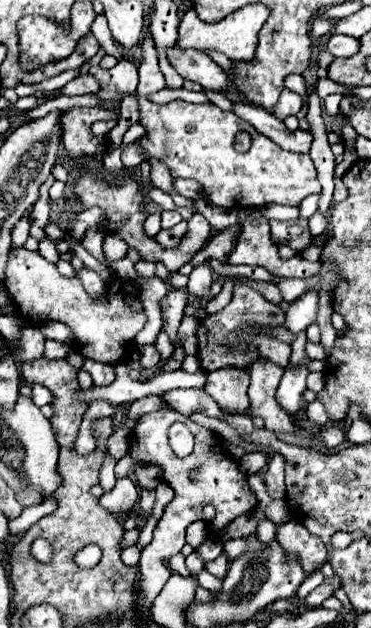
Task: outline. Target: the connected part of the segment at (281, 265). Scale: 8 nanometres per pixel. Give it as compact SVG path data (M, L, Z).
M246 210L248 218L242 222L242 230L236 248L228 256L228 264L262 266L268 272L276 272L276 276L302 276L302 272L320 272L318 262L308 262L304 258L280 258L278 248L270 238L268 220L262 218L260 224L254 224L250 212L252 210Z

